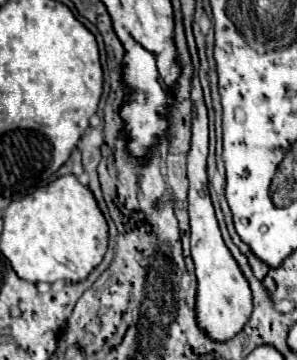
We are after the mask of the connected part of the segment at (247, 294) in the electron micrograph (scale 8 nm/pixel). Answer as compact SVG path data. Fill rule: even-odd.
M199 79L191 81L191 101L193 101L193 125L191 125L191 149L187 155L187 179L189 179L189 219L191 219L191 257L197 273L197 319L199 327L215 341L227 341L237 335L247 319L251 317L251 289L241 273L241 267L233 259L231 251L225 247L221 229L215 217L215 209L207 189L207 107L203 101L203 91Z

